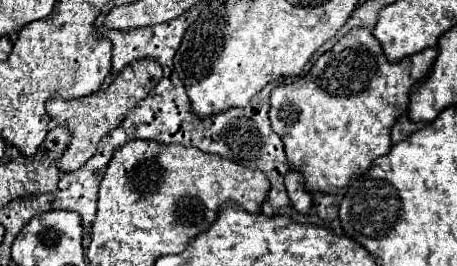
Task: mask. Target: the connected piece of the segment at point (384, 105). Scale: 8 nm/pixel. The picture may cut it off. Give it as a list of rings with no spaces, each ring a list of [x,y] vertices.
[[[353,28],[329,52],[319,56],[307,76],[293,80],[291,84],[277,86],[271,92],[271,128],[275,130],[275,134],[279,134],[285,144],[285,156],[289,166],[303,174],[307,192],[343,194],[355,178],[359,178],[371,168],[375,158],[391,150],[391,128],[395,120],[407,112],[411,88],[427,76],[435,58],[437,50],[427,48],[409,58],[403,58],[401,62],[391,64],[387,62],[381,44],[371,34],[371,30]]]

